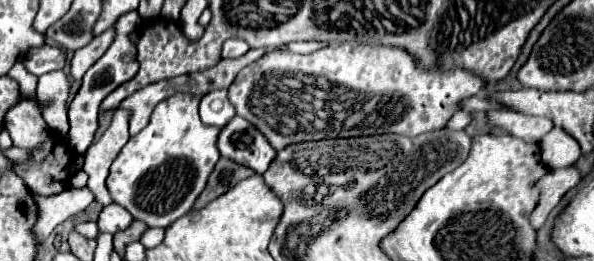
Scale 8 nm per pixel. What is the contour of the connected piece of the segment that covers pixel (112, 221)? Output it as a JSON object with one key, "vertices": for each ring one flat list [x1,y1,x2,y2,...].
{"vertices":[[109,204,101,210,99,214,99,232,109,232,109,234,117,234,121,230,127,230,133,222,133,216,119,204]]}

